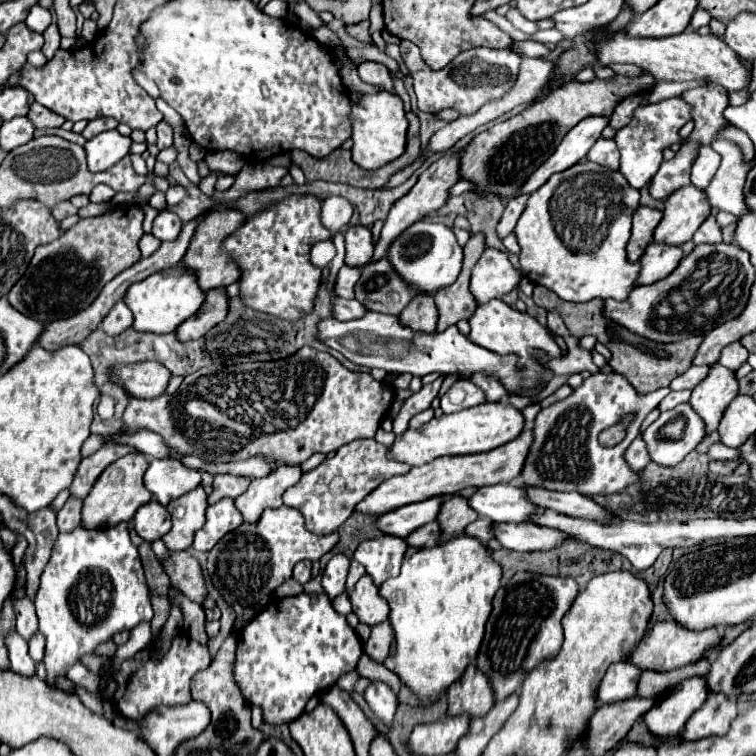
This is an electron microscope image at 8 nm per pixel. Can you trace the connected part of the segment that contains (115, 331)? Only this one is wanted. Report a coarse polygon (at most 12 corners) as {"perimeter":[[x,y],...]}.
{"perimeter":[[122,300],[108,312],[100,328],[110,336],[132,326]]}

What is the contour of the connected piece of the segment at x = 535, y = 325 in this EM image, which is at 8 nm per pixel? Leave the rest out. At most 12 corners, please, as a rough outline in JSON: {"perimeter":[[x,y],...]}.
{"perimeter":[[498,298],[478,304],[468,338],[526,362],[562,354],[536,318]]}

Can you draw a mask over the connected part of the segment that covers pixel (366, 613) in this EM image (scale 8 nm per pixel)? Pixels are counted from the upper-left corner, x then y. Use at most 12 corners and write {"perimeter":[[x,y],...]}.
{"perimeter":[[368,574],[350,594],[352,610],[368,626],[384,622],[388,602]]}

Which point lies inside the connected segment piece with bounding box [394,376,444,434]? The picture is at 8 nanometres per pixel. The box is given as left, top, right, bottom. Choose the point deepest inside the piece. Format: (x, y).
(423, 398)

